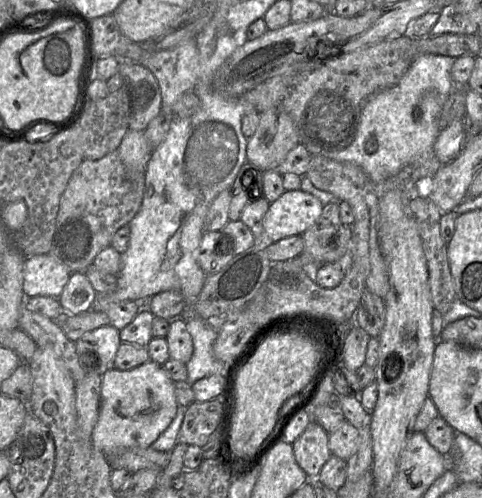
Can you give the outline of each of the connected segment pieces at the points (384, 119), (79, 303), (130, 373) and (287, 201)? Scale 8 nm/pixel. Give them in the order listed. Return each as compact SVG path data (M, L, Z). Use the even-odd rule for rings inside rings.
M435 54L418 56L397 85L378 92L366 101L352 143L342 150L319 155L358 165L375 185L383 185L403 169L432 156L434 144L441 132L438 119L442 107L455 88L451 77L455 59ZM429 90L430 93L422 99L421 94Z
M82 272L71 273L58 298L63 313L79 315L92 310L97 294Z
M148 361L127 371L111 368L102 375L100 411L92 433L93 445L106 457L131 448L148 448L171 424L178 407L174 381L163 366Z
M286 191L273 203L264 217L264 229L272 242L302 236L319 218L322 202L307 192Z

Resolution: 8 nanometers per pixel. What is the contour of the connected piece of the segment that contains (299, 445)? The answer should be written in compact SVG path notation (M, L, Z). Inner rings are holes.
M311 421L292 444L298 465L309 478L316 478L331 457L329 433L316 421Z

